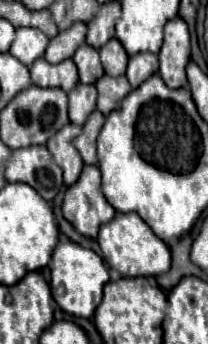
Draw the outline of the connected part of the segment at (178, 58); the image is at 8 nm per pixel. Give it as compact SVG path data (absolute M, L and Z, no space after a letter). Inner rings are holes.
M174 18L164 26L164 44L158 54L160 78L172 90L186 88L186 64L190 62L190 34L182 18Z

